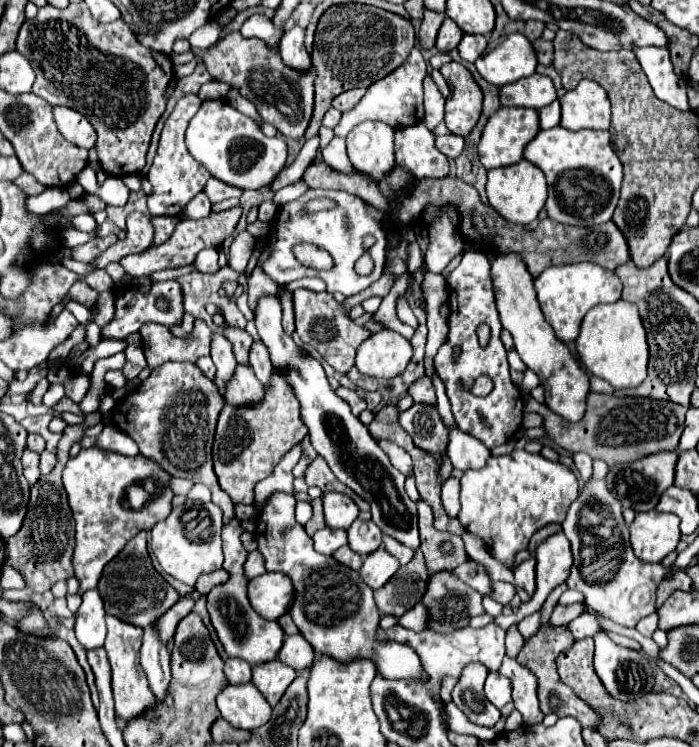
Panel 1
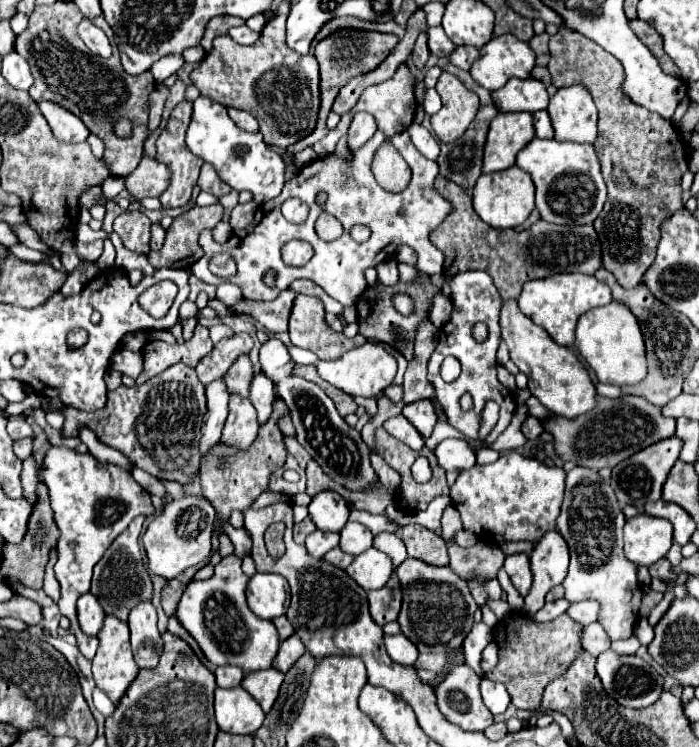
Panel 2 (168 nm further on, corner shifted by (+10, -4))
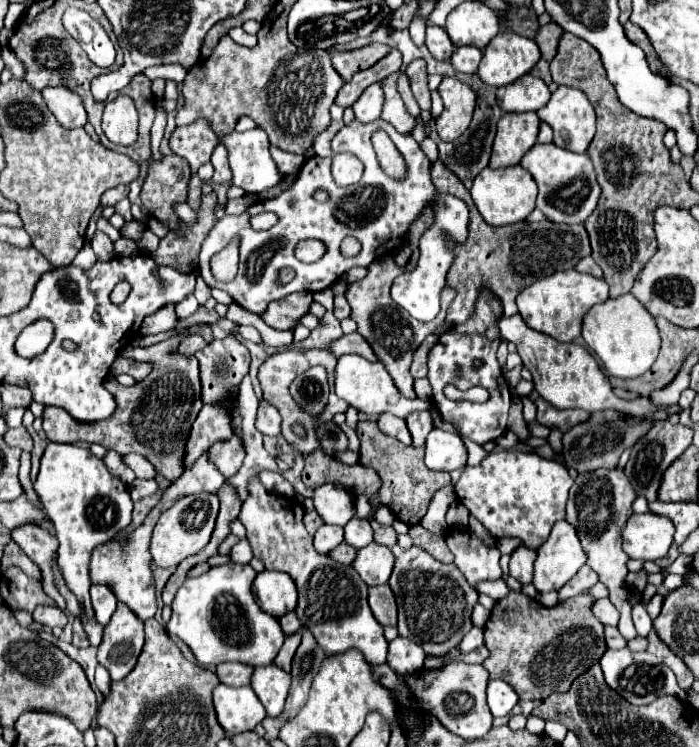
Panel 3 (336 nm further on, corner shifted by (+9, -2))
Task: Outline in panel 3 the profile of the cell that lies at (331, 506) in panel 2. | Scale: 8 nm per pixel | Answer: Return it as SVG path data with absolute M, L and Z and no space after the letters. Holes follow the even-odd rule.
M322 485L314 491L314 507L324 523L344 527L354 517L354 495L340 485Z

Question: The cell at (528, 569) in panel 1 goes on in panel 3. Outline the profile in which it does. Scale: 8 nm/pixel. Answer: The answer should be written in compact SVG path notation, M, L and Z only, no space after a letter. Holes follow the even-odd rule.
M520 545L512 555L510 555L510 575L520 581L522 585L532 583L532 563L536 559L536 551L530 547Z

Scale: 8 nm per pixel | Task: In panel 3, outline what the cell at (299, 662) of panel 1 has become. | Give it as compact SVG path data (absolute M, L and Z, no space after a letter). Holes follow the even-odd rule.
M294 633L294 635L286 637L286 641L284 641L284 645L282 645L280 653L278 653L278 657L274 659L274 663L276 663L280 669L290 671L290 663L292 663L292 657L294 657L298 645L300 645L300 639L302 639L300 633Z

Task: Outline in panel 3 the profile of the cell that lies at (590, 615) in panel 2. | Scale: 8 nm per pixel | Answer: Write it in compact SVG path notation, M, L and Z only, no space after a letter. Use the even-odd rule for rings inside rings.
M598 599L596 603L594 603L594 607L592 607L592 611L594 611L594 617L600 621L600 623L604 623L604 625L616 625L618 623L618 611L616 611L616 607L610 603L610 599Z

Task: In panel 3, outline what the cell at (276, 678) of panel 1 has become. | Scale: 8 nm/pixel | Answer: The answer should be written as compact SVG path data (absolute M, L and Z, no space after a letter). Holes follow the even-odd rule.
M274 663L266 667L256 667L252 673L250 687L262 701L266 713L270 717L276 717L284 709L284 699L290 689L290 675Z

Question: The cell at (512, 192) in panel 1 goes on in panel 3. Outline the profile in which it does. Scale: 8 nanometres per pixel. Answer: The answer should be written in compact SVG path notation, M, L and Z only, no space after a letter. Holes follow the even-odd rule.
M512 165L512 167L506 167L506 169L486 167L474 179L474 185L472 185L470 193L472 193L474 205L478 207L484 221L492 227L500 227L500 225L510 225L510 223L524 221L532 213L538 195L538 187L534 183L532 175L520 165Z

